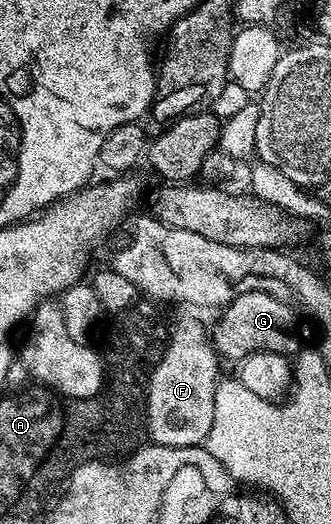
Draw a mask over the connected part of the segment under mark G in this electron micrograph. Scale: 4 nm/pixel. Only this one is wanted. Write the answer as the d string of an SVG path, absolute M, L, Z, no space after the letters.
M247 291L220 310L217 326L212 326L213 348L222 358L240 363L252 353L283 353L296 355L302 352L301 337L297 334L298 310L275 299L263 291Z

